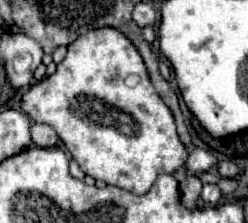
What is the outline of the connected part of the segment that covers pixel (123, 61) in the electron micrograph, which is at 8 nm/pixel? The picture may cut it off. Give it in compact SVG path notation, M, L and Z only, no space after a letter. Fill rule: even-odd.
M116 28L90 30L88 34L76 38L76 42L68 46L68 54L58 64L58 70L52 76L46 76L44 80L32 84L24 92L20 104L22 110L30 116L30 120L48 124L58 132L64 146L70 150L72 158L80 164L84 174L134 194L146 194L158 174L176 172L184 166L188 158L186 148L176 134L174 116L154 90L142 56L134 48L134 44Z

